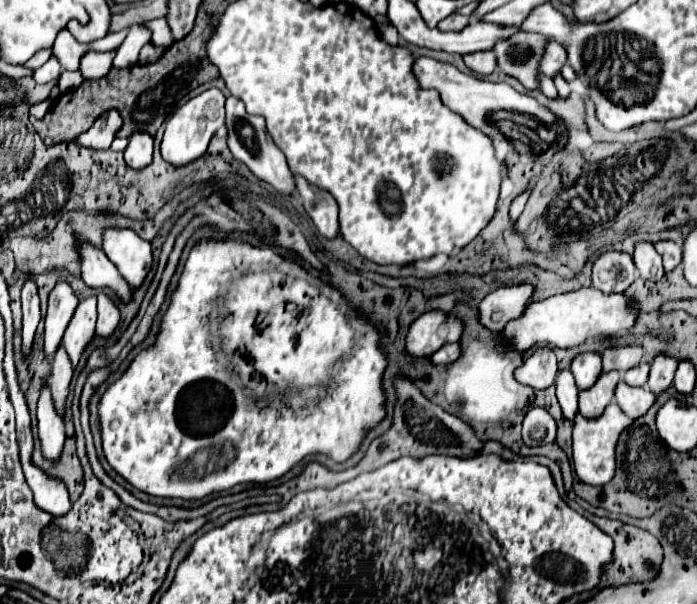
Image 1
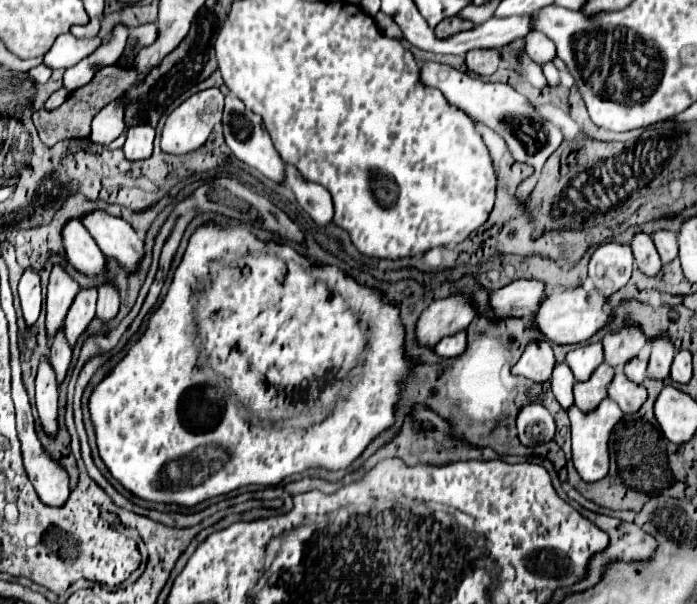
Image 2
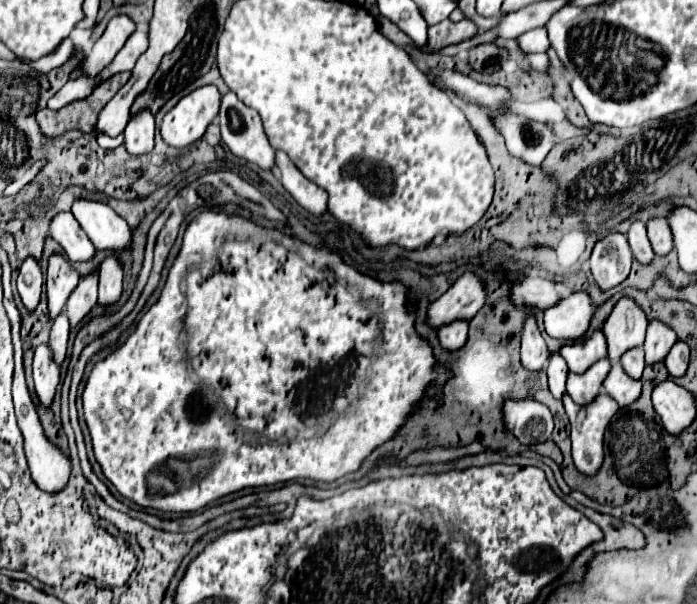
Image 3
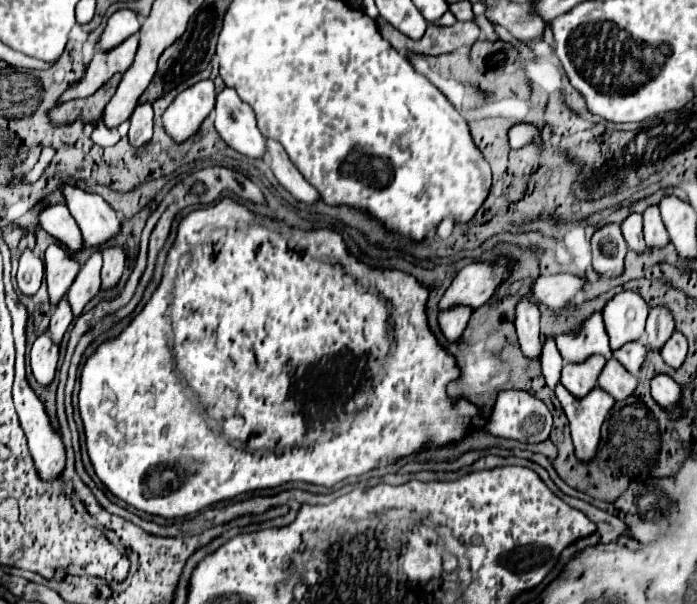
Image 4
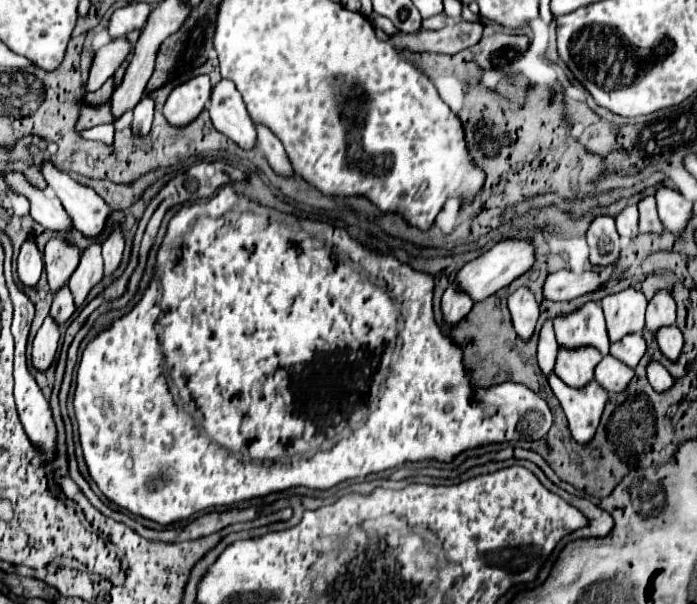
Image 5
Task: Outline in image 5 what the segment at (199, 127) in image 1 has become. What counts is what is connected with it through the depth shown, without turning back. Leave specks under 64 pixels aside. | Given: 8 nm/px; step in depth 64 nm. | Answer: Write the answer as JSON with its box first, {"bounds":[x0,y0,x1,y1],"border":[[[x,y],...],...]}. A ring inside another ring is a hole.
{"bounds":[164,76,210,128],"border":[[[194,76],[192,80],[186,80],[184,84],[178,84],[166,98],[164,104],[164,116],[166,120],[180,128],[190,124],[208,104],[210,100],[210,78],[208,76]]]}

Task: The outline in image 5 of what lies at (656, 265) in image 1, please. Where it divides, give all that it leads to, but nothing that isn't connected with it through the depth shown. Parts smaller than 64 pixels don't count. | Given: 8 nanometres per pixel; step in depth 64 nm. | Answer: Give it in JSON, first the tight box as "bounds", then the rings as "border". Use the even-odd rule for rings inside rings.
{"bounds":[616,204,638,236],"border":[[[636,204],[626,206],[620,214],[616,214],[616,230],[620,236],[636,236],[638,234],[638,208]]]}

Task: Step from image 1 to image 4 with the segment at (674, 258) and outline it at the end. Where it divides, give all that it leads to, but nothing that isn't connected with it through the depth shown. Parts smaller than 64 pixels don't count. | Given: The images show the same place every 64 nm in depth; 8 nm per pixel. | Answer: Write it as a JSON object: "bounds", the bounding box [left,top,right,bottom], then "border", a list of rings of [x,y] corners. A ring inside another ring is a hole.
{"bounds":[642,206,668,246],"border":[[[648,206],[642,214],[644,218],[644,238],[650,246],[666,246],[668,244],[668,232],[664,228],[664,222],[660,218],[658,206]]]}

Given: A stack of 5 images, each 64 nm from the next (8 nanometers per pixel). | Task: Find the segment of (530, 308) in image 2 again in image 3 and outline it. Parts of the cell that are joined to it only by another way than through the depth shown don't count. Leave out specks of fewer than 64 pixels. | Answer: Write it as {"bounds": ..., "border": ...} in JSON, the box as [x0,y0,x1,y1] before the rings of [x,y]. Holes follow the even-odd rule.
{"bounds":[510,276,562,308],"border":[[[528,276],[520,284],[516,284],[510,292],[510,300],[518,306],[536,306],[536,308],[550,308],[558,304],[562,298],[560,282],[546,280],[540,276]]]}

